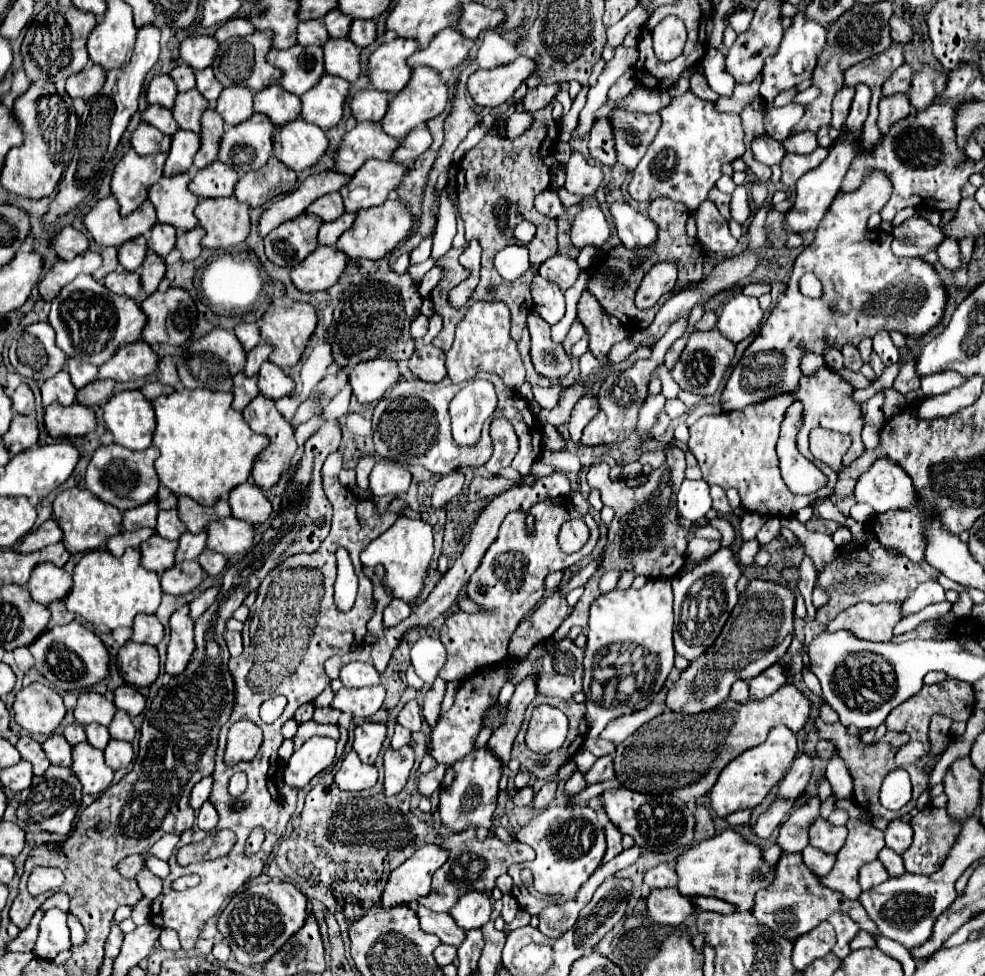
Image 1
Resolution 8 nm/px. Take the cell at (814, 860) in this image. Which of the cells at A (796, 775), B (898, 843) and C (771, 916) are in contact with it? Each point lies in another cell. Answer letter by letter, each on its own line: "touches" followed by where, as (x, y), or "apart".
A: apart
B: apart
C: touches (808, 867)

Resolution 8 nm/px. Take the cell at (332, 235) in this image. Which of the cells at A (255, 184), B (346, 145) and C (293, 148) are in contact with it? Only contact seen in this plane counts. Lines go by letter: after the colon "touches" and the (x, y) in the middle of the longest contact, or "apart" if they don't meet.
A: apart
B: apart
C: apart

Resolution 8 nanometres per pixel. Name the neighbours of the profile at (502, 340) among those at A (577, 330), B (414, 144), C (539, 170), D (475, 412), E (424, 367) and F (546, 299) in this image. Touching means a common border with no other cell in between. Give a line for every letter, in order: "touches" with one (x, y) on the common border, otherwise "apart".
A: apart
B: apart
C: touches (510, 321)
D: touches (469, 379)
E: touches (445, 364)
F: apart

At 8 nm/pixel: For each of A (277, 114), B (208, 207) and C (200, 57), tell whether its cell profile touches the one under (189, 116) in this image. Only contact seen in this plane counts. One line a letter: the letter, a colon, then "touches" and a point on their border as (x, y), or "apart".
A: apart
B: apart
C: apart

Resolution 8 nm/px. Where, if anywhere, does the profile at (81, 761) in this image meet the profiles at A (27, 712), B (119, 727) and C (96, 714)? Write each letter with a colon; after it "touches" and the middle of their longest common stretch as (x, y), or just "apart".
A: apart
B: apart
C: apart

